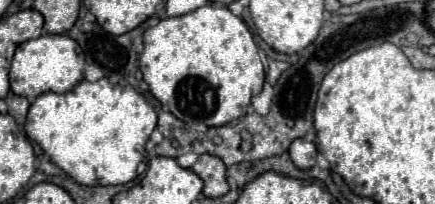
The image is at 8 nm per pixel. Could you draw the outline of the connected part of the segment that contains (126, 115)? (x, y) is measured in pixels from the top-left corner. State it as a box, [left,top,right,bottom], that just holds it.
[27,77,156,185]

